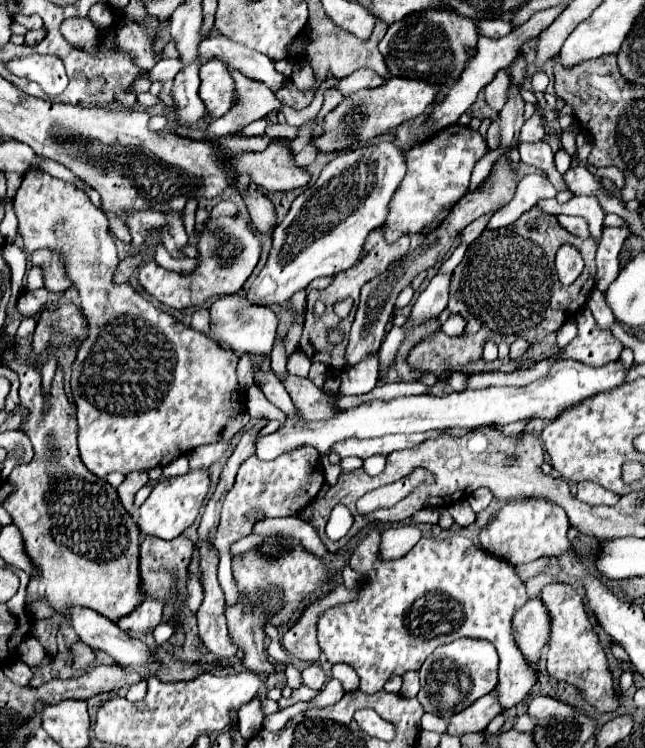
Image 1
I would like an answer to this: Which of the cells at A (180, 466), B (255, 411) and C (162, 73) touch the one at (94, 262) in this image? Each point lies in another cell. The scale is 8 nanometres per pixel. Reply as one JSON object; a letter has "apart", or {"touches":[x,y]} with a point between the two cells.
{"A":{"touches":[175,458]},"B":{"touches":[245,401]},"C":"apart"}

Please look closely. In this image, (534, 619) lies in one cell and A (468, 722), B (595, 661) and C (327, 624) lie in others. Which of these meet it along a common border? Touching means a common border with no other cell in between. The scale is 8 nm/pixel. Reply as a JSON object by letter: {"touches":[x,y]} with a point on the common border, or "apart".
{"A":"apart","B":{"touches":[549,615]},"C":{"touches":[516,639]}}

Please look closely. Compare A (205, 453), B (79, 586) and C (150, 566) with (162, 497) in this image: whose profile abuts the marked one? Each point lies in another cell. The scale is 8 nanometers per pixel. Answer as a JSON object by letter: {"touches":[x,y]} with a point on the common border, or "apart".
{"A":{"touches":[199,467]},"B":{"touches":[137,524]},"C":{"touches":[163,539]}}

